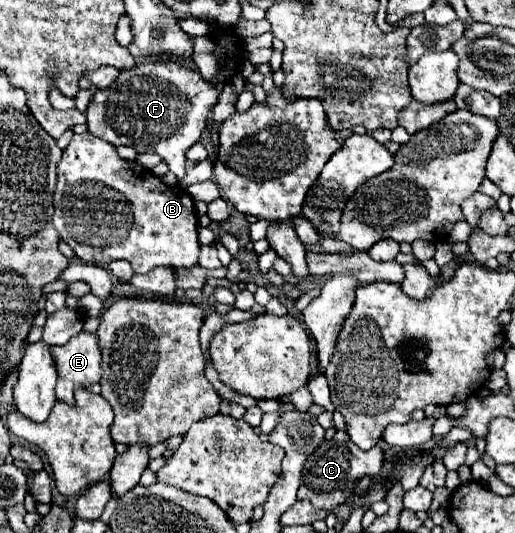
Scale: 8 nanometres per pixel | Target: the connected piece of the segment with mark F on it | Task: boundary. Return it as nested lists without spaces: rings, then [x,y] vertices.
[[[219,29],[215,33],[215,45],[217,45],[217,83],[211,83],[203,79],[197,67],[189,59],[175,57],[175,55],[157,55],[155,61],[145,61],[147,65],[135,65],[133,69],[123,69],[119,77],[113,81],[113,85],[95,91],[85,115],[87,115],[87,131],[95,137],[101,137],[115,147],[129,145],[137,153],[157,153],[163,157],[163,161],[169,165],[169,171],[177,175],[179,183],[185,175],[185,163],[187,163],[187,151],[193,143],[199,141],[199,135],[207,127],[207,117],[215,103],[219,101],[225,83],[239,71],[241,65],[241,51],[243,51],[243,39],[233,33],[233,29]]]

